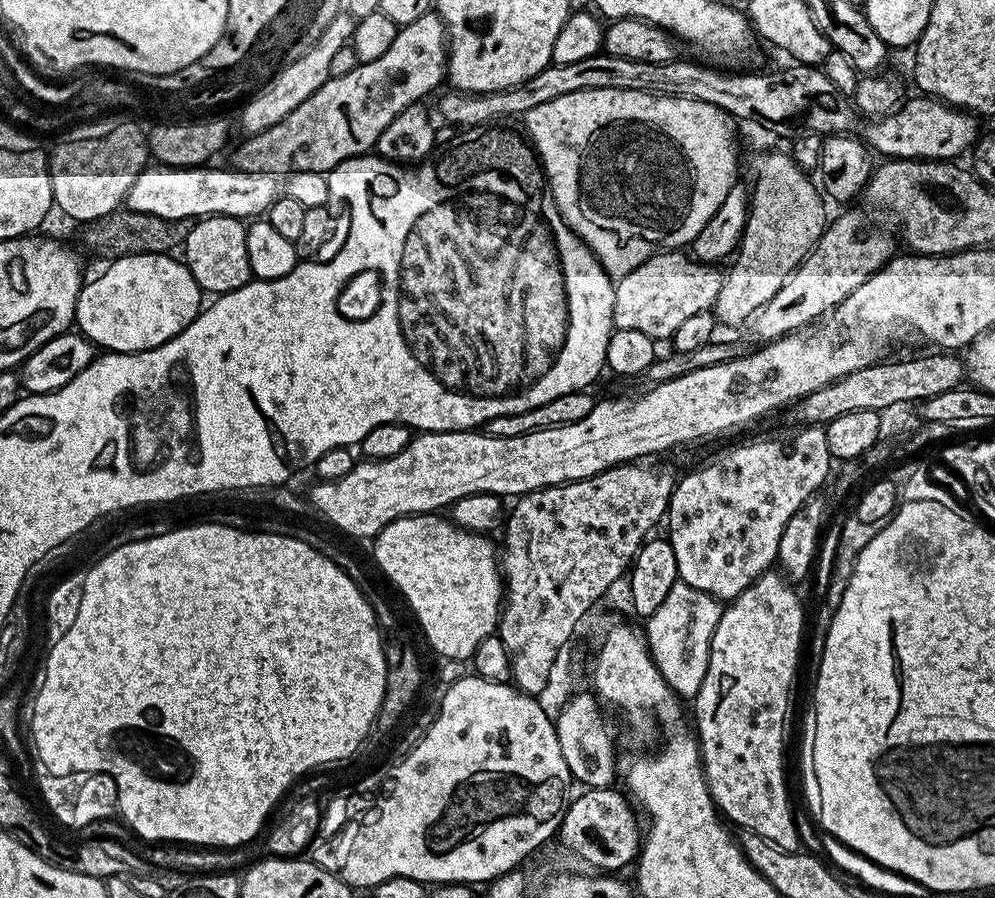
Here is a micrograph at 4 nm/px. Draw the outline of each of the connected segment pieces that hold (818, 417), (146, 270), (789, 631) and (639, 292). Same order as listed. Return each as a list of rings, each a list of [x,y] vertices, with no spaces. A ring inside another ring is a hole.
[[[940,350],[933,353],[933,356],[912,356],[909,360],[889,359],[887,362],[871,364],[862,370],[854,370],[854,374],[846,374],[846,378],[838,378],[822,390],[814,390],[796,401],[795,423],[800,426],[826,426],[834,418],[850,414],[854,410],[880,413],[884,407],[893,405],[894,402],[921,402],[944,391],[961,387],[966,376],[963,359],[959,355],[945,354]]]
[[[163,252],[134,254],[111,261],[108,269],[97,280],[89,279],[80,289],[76,303],[75,327],[81,336],[92,341],[97,349],[109,352],[145,352],[170,342],[190,322],[194,322],[202,311],[202,293],[194,274],[184,265],[183,259]]]
[[[769,570],[757,578],[742,594],[738,594],[735,600],[731,601],[721,611],[720,621],[714,630],[714,638],[710,646],[710,658],[706,678],[702,678],[702,690],[694,698],[696,704],[696,729],[700,746],[700,762],[704,765],[704,777],[708,783],[708,789],[712,795],[712,801],[722,813],[725,821],[737,824],[737,829],[745,832],[753,832],[762,838],[766,838],[775,848],[781,852],[801,851],[800,832],[796,829],[796,820],[792,817],[792,804],[788,801],[788,784],[784,781],[784,723],[788,720],[788,695],[792,692],[792,679],[796,676],[796,667],[800,664],[800,643],[805,643],[804,636],[804,608],[796,597],[793,585],[779,571]]]
[[[660,250],[649,255],[630,274],[615,281],[613,325],[622,330],[642,330],[642,334],[657,342],[667,341],[686,318],[709,311],[715,305],[724,281],[720,270],[700,263],[684,250]]]

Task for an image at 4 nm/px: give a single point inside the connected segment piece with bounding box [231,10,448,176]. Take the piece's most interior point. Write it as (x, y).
(344, 118)

